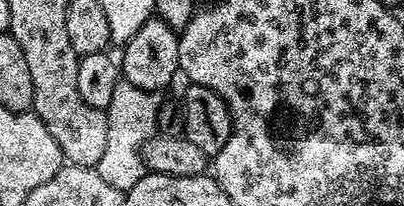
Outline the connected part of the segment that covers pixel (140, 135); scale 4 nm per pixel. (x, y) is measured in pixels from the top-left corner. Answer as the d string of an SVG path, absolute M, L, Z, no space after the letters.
M119 81L117 89L113 91L113 100L109 100L105 111L109 124L109 141L97 167L101 180L120 188L130 188L137 184L144 167L141 153L143 145L157 134L155 125L160 101L158 93L133 88L133 84Z

